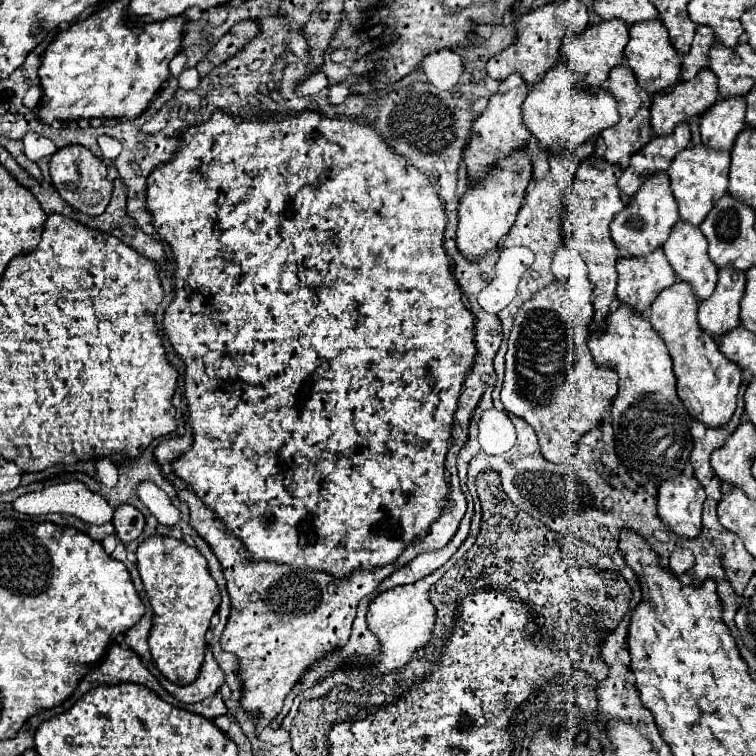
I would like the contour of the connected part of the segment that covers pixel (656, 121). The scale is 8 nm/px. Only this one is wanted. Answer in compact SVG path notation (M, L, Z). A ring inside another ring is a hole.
M703 69L693 81L673 85L669 93L653 95L651 127L655 135L671 135L679 123L687 123L691 117L703 115L719 97L717 79L711 69Z

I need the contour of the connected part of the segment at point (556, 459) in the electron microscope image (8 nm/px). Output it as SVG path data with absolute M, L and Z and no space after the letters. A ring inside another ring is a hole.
M581 277L579 281L569 281L565 285L555 281L521 305L509 335L501 401L507 413L521 417L535 429L541 453L551 463L565 463L573 455L573 449L579 445L581 437L605 419L605 411L617 395L615 371L597 367L587 347L587 337L593 325L591 297L593 285L587 277Z

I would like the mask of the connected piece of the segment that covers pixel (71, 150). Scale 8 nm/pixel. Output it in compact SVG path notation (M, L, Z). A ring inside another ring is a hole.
M69 145L65 149L59 149L51 157L49 171L53 185L63 197L63 201L73 205L77 211L85 215L101 215L107 209L113 193L113 181L107 177L107 165L101 159L97 159L89 149L81 145Z

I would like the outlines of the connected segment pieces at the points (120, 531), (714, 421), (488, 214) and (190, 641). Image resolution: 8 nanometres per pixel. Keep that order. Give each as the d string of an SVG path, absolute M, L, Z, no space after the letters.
M121 505L121 507L115 509L113 525L115 525L117 537L123 543L131 543L133 539L137 539L143 533L145 519L143 519L143 515L141 515L139 509L135 509L131 505Z
M677 283L663 289L657 295L657 299L651 305L649 321L655 333L665 341L673 359L673 373L677 377L679 399L687 409L699 405L699 413L695 413L695 419L703 421L705 427L719 427L727 425L737 407L741 371L727 357L723 357L715 339L707 337L707 333L699 329L697 307L699 301L691 293L691 287L687 283Z
M525 149L515 151L497 163L495 169L485 177L483 183L467 187L459 203L459 229L457 229L457 249L467 257L467 261L477 261L489 251L497 249L501 239L509 233L515 217L523 205L525 191L531 183L531 161Z
M147 537L137 549L137 569L145 593L153 607L153 627L149 649L157 669L175 685L189 685L197 679L205 657L205 633L209 621L221 603L215 579L209 573L207 559L185 541L173 537Z

